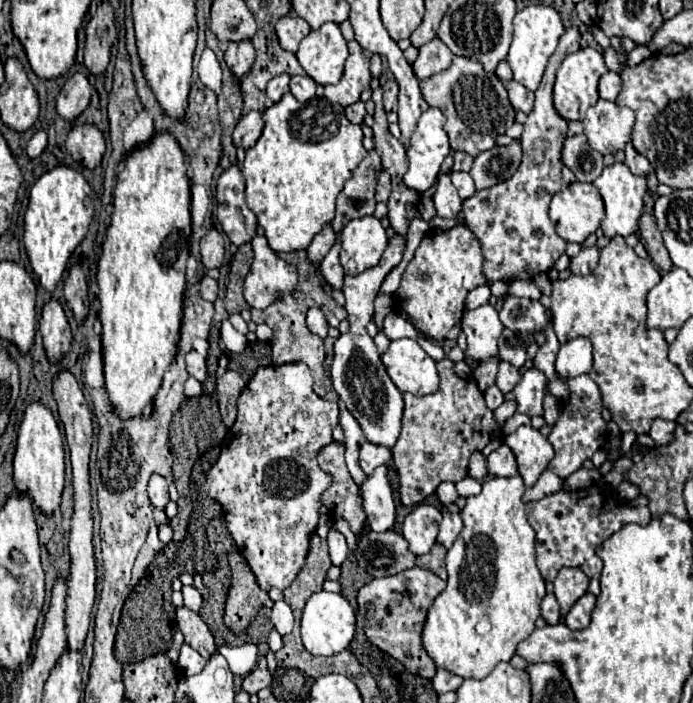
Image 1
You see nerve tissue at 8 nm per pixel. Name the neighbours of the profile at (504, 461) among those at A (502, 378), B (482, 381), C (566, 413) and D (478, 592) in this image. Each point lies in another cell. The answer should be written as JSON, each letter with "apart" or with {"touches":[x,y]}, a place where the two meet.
{"A":"apart","B":"apart","C":"apart","D":{"touches":[503,476]}}

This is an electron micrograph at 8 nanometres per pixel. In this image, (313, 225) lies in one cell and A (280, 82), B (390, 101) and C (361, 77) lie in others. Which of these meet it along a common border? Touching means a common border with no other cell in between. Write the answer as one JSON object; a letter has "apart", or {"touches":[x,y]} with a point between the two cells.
{"A":{"touches":[281,97]},"B":"apart","C":{"touches":[334,102]}}

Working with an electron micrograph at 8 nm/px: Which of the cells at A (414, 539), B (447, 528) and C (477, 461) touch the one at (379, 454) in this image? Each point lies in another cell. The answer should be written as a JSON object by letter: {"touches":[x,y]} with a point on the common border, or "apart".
{"A":"apart","B":"apart","C":"apart"}

